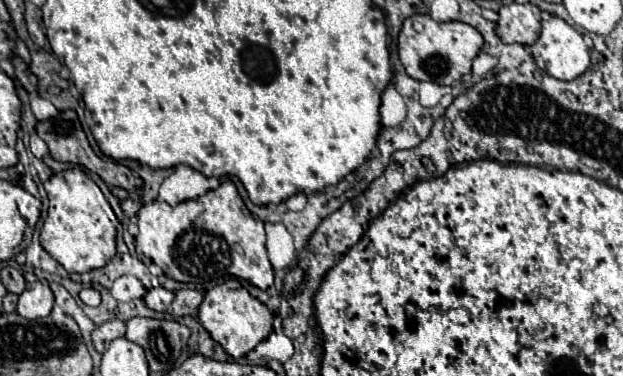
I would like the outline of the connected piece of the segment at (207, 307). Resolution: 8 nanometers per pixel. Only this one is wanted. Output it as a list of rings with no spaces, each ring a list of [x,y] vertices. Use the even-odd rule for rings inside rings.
[[[230,278],[208,290],[198,308],[196,318],[212,336],[212,340],[216,340],[232,358],[242,358],[250,350],[254,350],[258,342],[262,342],[272,332],[274,324],[274,314],[260,300],[252,298],[236,278]]]

